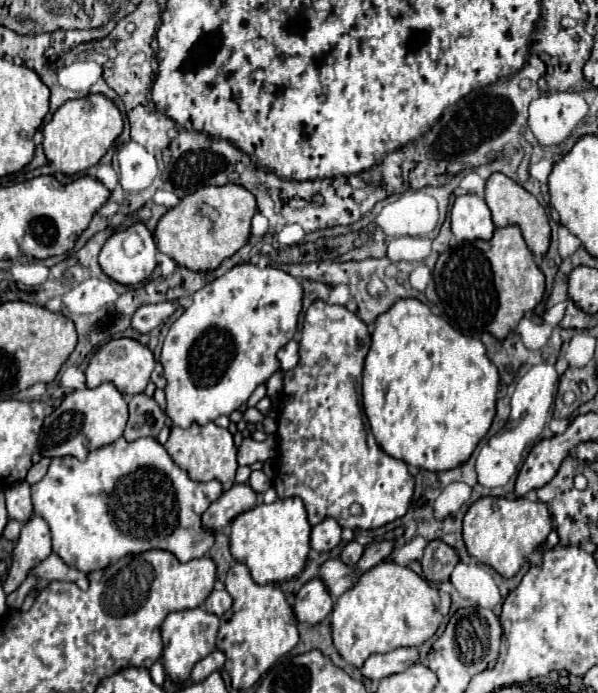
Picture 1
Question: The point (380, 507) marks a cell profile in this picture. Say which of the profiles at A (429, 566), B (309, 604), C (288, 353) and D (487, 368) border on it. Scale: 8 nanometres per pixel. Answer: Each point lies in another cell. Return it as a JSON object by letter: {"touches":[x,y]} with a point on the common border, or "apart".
{"A":"apart","B":"apart","C":{"touches":[297,361]},"D":{"touches":[364,410]}}

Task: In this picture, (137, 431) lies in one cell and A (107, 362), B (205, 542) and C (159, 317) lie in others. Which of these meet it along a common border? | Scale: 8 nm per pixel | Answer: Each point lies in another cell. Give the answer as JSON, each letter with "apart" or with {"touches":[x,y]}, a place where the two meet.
{"A":{"touches":[134,394]},"B":{"touches":[137,438]},"C":"apart"}

